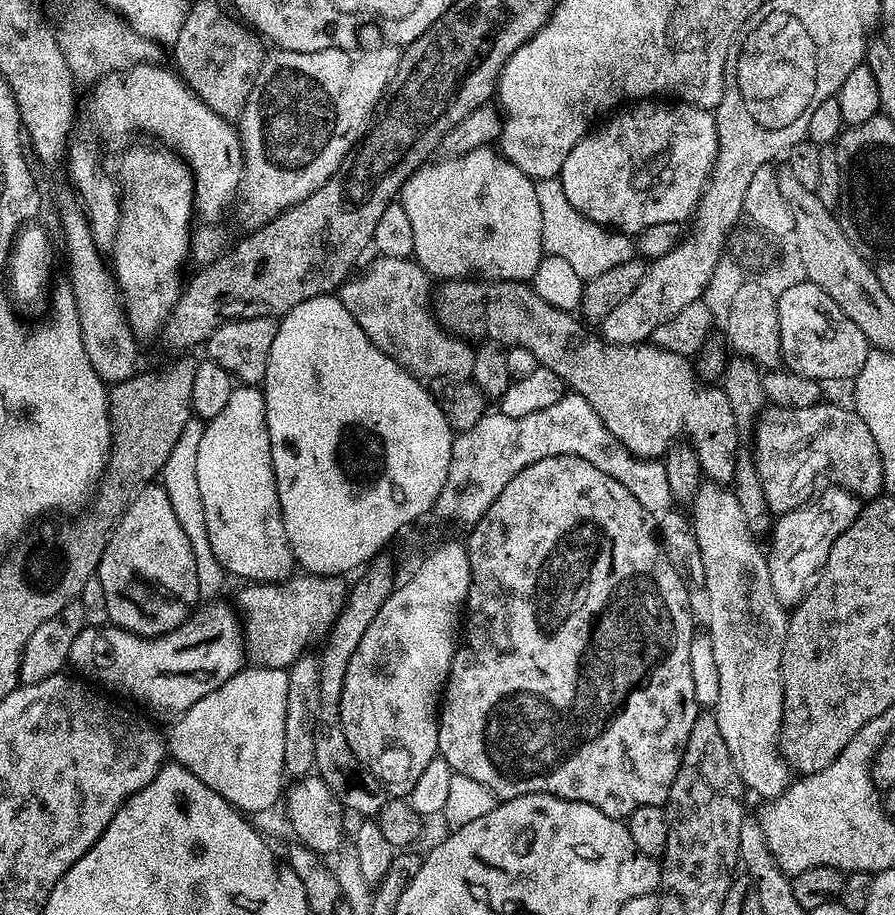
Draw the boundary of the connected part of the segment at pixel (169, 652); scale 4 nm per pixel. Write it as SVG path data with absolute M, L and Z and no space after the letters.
M208 602L197 607L187 620L182 621L177 628L161 636L145 638L136 636L115 626L94 628L85 626L74 638L74 646L70 646L68 655L71 667L78 671L93 676L100 684L145 704L152 712L169 712L172 718L179 718L194 702L206 698L218 686L227 680L232 680L234 674L242 671L246 664L244 630L241 627L241 618L237 609L231 603Z

